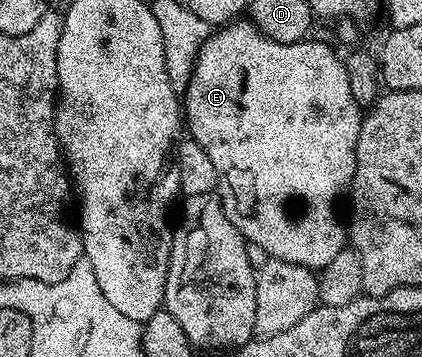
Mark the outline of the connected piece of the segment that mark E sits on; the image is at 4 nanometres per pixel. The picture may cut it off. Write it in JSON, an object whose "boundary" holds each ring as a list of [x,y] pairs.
{"boundary":[[[235,19],[221,26],[217,31],[211,32],[204,47],[200,47],[184,94],[185,128],[187,130],[190,128],[189,136],[196,143],[200,143],[200,147],[204,147],[208,159],[212,159],[212,164],[216,166],[218,176],[216,193],[222,202],[223,211],[230,216],[230,222],[242,232],[249,244],[264,247],[264,251],[271,259],[296,263],[300,267],[308,267],[315,271],[328,267],[328,263],[332,263],[332,259],[336,259],[336,255],[340,255],[340,251],[348,245],[348,233],[343,222],[341,225],[334,218],[334,200],[341,193],[343,196],[354,180],[356,139],[360,135],[364,116],[363,110],[359,109],[358,104],[352,99],[352,87],[348,87],[346,62],[341,56],[337,57],[330,48],[327,42],[317,39],[303,39],[291,45],[281,45],[255,29],[253,21]]]}

